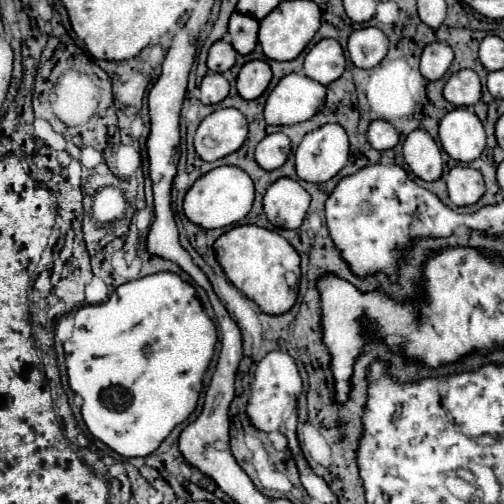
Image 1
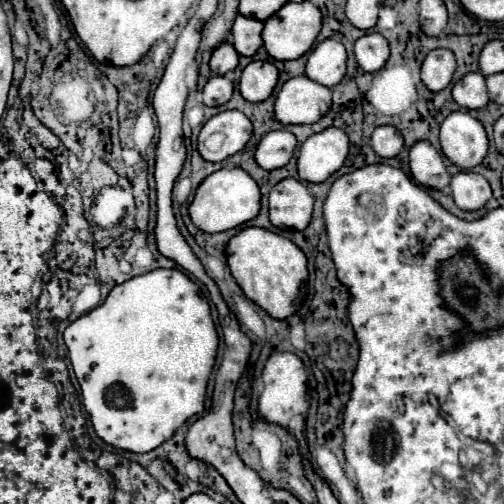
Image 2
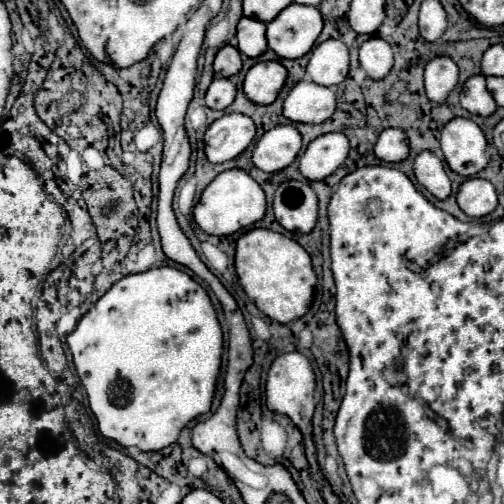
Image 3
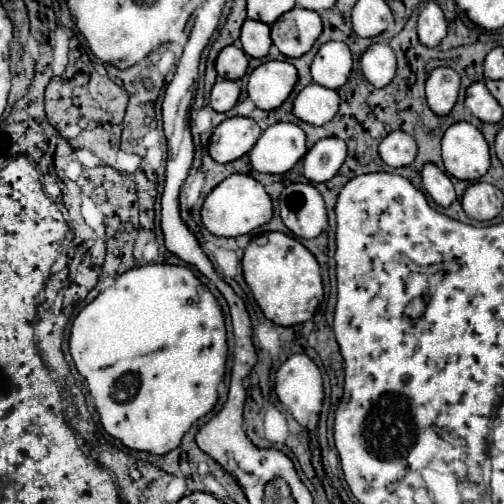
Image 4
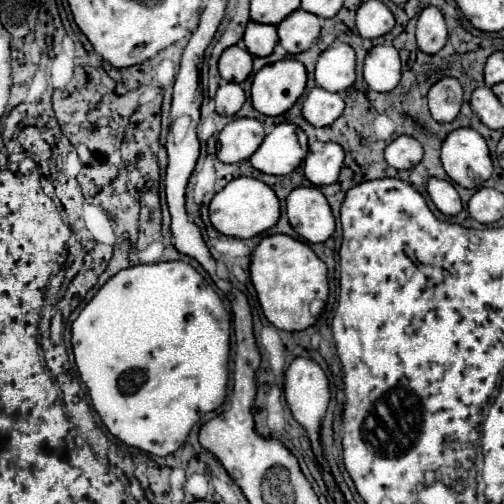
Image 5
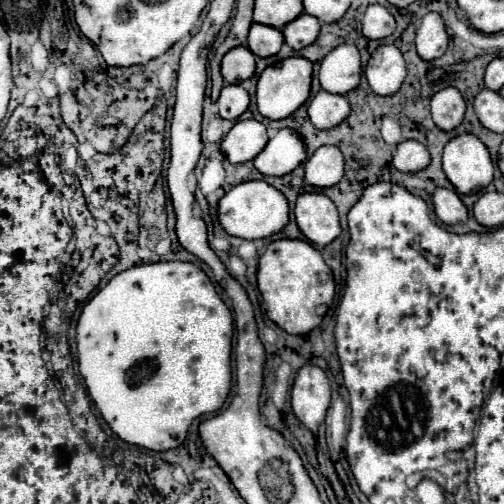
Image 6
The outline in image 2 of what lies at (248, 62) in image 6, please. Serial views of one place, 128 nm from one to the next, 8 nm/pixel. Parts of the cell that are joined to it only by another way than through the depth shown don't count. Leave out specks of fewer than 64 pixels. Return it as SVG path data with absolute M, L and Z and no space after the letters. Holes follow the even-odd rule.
M224 42L212 52L212 58L210 58L212 74L226 74L226 72L234 70L236 66L238 66L238 52L232 44Z

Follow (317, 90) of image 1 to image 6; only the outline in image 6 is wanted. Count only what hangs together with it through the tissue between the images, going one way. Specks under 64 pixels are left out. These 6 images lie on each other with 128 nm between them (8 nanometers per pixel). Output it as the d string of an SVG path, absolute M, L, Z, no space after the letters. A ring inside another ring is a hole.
M320 90L310 102L308 102L308 118L316 128L334 128L342 120L346 120L350 114L350 104L346 96L330 94L326 90Z

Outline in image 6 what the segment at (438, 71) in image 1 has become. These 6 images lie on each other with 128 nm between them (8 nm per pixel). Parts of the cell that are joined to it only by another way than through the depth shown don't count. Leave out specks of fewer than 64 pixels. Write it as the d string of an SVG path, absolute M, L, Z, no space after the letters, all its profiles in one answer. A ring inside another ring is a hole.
M448 86L432 96L432 120L440 130L454 130L464 118L464 110L466 102L454 86Z

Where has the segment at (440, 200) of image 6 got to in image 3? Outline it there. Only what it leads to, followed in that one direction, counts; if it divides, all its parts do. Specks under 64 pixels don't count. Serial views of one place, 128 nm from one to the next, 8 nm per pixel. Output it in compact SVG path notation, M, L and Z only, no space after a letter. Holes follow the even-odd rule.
M424 150L414 158L414 176L436 198L444 200L450 196L450 178L444 172L442 160L434 152Z

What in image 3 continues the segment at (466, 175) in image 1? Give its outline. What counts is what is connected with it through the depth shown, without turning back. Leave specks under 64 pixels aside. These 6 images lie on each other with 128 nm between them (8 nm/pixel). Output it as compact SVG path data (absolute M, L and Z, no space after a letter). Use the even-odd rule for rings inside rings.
M482 178L464 180L456 192L456 200L458 200L458 206L468 216L474 216L474 218L486 216L498 206L496 188L492 186L492 182Z

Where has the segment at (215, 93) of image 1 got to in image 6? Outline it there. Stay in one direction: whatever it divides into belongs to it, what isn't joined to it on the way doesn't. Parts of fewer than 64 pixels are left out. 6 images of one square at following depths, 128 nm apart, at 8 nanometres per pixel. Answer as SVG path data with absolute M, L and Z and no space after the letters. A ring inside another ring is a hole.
M226 84L218 98L220 116L226 120L236 120L248 108L248 104L250 104L250 96L240 84Z

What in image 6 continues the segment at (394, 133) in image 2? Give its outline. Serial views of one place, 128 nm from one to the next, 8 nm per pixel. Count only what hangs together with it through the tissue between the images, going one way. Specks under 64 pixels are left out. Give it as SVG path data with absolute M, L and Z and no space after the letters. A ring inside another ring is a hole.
M404 140L392 154L392 164L400 172L418 172L430 164L430 154L424 144L416 140Z

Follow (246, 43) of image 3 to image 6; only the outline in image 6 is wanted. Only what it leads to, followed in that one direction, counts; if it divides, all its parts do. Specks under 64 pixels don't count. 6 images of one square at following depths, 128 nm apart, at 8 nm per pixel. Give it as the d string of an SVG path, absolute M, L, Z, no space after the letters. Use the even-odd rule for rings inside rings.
M256 22L252 24L250 34L248 34L248 46L254 56L260 56L260 58L274 56L278 54L282 42L284 42L284 36L278 28L256 24Z

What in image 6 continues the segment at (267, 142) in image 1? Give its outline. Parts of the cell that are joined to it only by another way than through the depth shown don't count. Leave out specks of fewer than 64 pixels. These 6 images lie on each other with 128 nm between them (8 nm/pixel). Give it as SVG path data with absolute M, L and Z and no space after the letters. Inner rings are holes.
M282 128L268 140L264 150L254 158L254 166L264 176L290 174L300 162L306 160L306 146L298 132Z

